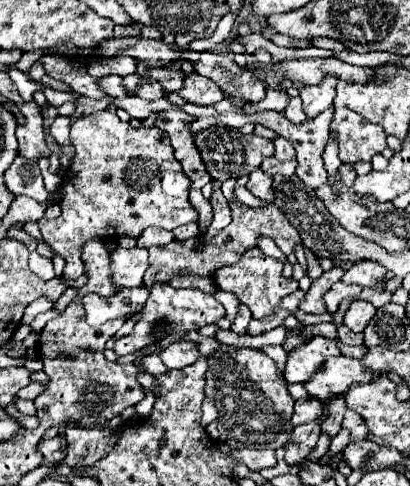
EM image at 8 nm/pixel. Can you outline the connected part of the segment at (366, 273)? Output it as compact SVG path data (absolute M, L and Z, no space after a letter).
M362 260L352 264L344 276L342 282L346 284L356 284L362 288L378 288L384 290L384 282L386 282L386 270L382 266L378 266L378 262L374 260Z

